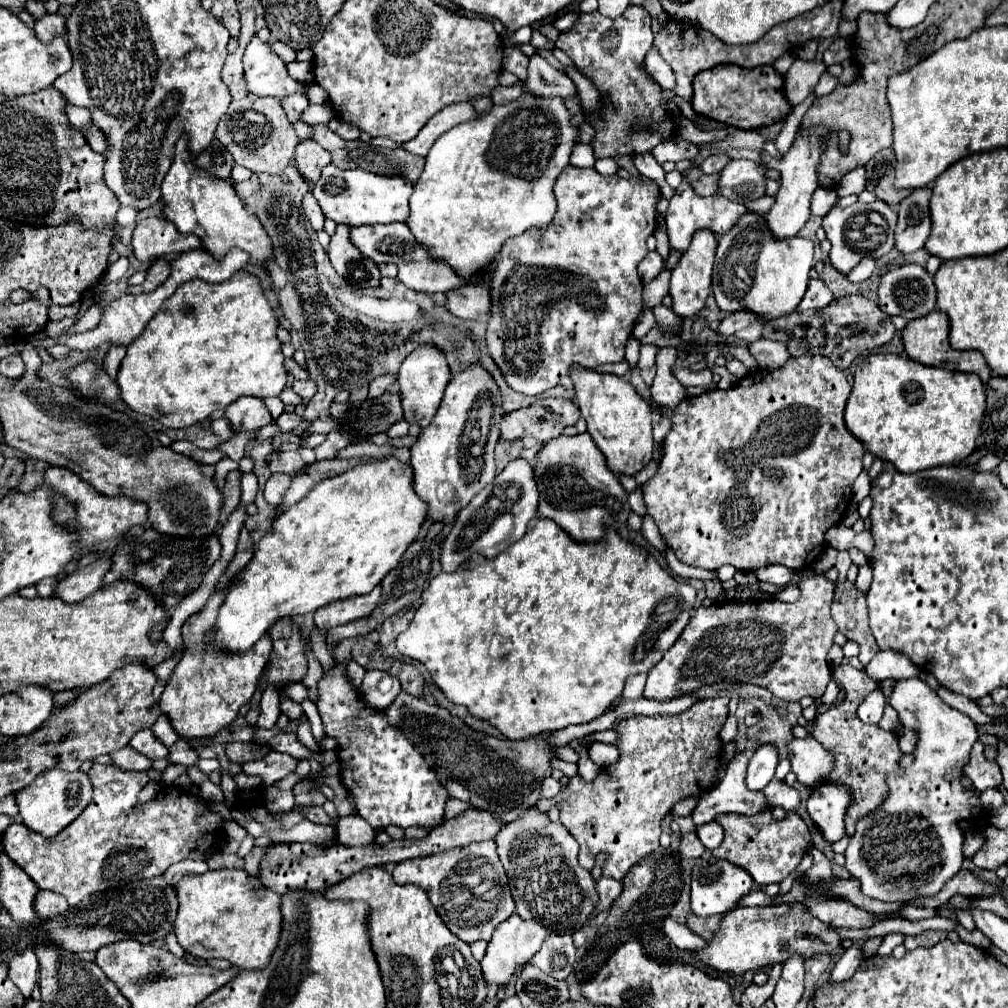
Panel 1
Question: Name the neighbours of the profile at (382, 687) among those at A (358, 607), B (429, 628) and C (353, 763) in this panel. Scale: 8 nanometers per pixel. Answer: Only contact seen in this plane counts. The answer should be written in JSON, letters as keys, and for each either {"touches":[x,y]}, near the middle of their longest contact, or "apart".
{"A":"apart","B":"apart","C":{"touches":[367,703]}}

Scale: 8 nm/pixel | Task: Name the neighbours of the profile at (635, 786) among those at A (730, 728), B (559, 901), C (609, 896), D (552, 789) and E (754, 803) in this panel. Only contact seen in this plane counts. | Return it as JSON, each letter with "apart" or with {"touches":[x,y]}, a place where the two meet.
{"A":{"touches":[720,731]},"B":{"touches":[578,846]},"C":{"touches":[611,877]},"D":{"touches":[552,796]},"E":{"touches":[710,788]}}

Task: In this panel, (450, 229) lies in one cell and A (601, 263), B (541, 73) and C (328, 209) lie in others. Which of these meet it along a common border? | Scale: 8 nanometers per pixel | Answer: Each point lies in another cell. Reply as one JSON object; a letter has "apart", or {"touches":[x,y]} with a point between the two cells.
{"A":{"touches":[536,227]},"B":{"touches":[544,96]},"C":{"touches":[408,202]}}

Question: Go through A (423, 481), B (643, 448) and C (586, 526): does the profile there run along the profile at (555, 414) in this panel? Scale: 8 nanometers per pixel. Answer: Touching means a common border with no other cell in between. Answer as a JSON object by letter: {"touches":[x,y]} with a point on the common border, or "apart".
{"A":{"touches":[499,426]},"B":{"touches":[578,406]},"C":{"touches":[553,438]}}

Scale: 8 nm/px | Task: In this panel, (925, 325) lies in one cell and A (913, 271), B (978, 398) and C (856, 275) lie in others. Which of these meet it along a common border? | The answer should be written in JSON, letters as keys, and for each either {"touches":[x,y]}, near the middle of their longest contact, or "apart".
{"A":{"touches":[922,316]},"B":{"touches":[946,368]},"C":"apart"}

